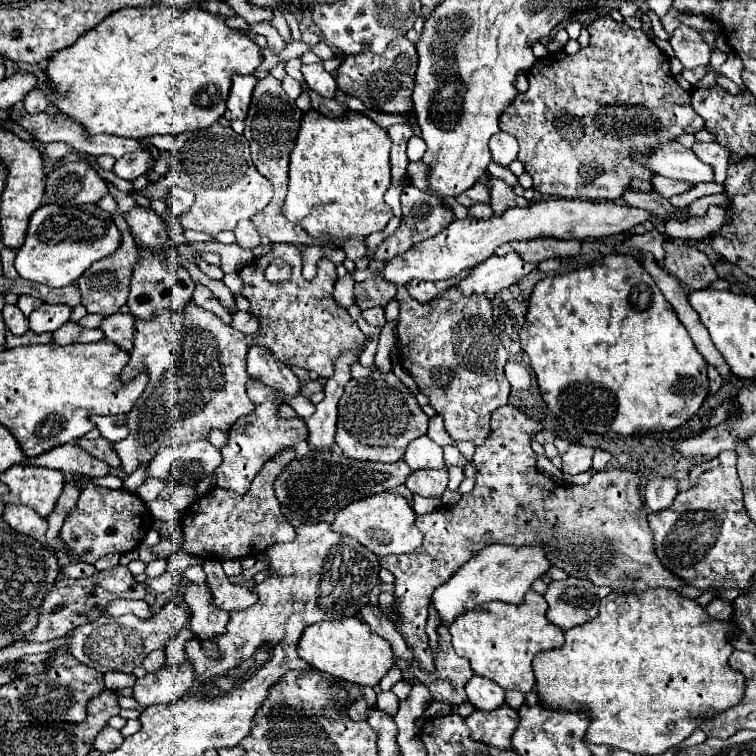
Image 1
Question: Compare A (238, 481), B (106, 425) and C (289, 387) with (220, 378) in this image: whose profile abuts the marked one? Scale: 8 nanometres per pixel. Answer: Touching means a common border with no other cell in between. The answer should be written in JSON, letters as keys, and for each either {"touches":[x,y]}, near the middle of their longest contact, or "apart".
{"A":{"touches":[251,401]},"B":{"touches":[126,435]},"C":{"touches":[246,363]}}

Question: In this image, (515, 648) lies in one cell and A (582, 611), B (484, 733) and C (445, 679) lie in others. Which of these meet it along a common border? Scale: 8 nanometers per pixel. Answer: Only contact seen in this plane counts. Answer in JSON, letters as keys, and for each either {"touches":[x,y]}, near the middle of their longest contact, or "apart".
{"A":{"touches":[547,616]},"B":{"touches":[490,710]},"C":{"touches":[465,659]}}

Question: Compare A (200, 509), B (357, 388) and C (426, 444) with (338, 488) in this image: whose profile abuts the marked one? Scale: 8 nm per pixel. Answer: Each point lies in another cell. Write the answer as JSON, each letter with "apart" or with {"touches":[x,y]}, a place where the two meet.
{"A":{"touches":[278,499]},"B":{"touches":[369,461]},"C":{"touches":[407,464]}}

